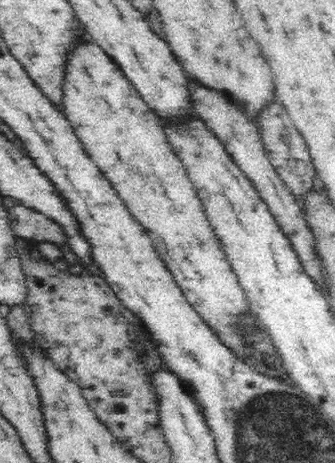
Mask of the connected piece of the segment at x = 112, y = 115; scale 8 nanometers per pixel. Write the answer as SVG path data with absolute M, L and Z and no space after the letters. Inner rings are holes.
M76 37L76 41L68 47L68 53L66 53L66 69L64 69L64 85L62 85L62 95L64 95L64 97L62 97L62 103L60 103L60 105L62 105L62 111L64 111L64 113L68 113L65 118L70 119L72 127L74 127L73 132L76 135L80 135L78 139L80 139L80 143L82 143L84 151L88 151L88 153L90 153L88 157L100 168L100 171L106 175L107 181L112 183L114 190L118 191L117 194L119 195L119 198L124 200L124 203L127 205L127 210L132 214L132 217L135 217L149 233L159 256L163 258L167 268L171 270L175 280L179 282L179 286L183 289L187 300L191 302L191 305L194 306L195 310L205 319L206 323L212 328L221 341L226 346L229 346L236 353L236 355L238 355L238 357L241 357L241 353L235 349L237 346L237 341L235 341L231 333L229 333L228 321L231 320L232 315L237 313L238 310L249 309L249 303L245 298L244 290L240 287L238 278L232 271L232 268L230 267L230 264L228 263L228 260L220 247L220 243L218 243L217 237L214 235L214 231L212 231L212 226L209 224L206 215L204 215L202 202L198 195L196 195L194 185L192 185L192 183L190 183L190 179L186 177L184 167L180 165L180 159L172 153L172 149L170 149L170 145L168 145L168 141L166 141L166 137L164 137L164 131L162 131L162 127L160 127L160 121L158 121L158 117L156 117L154 109L150 109L150 107L148 107L148 103L140 97L140 93L132 87L132 83L124 77L124 73L120 71L120 67L118 67L116 62L112 61L112 59L108 57L106 51L104 51L102 47L98 47L98 44L95 41L94 43L92 43L92 41L93 40L91 38L90 41L86 41L84 37Z

